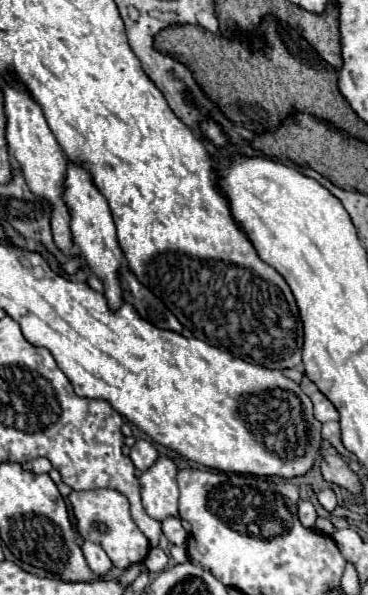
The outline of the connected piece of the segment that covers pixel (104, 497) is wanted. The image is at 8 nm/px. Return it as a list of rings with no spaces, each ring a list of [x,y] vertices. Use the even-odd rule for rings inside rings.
[[[91,489],[91,491],[73,491],[69,495],[73,513],[77,517],[77,529],[83,539],[97,541],[105,553],[111,557],[115,567],[127,569],[133,563],[141,563],[149,551],[147,537],[139,531],[129,513],[127,497],[117,489]]]

